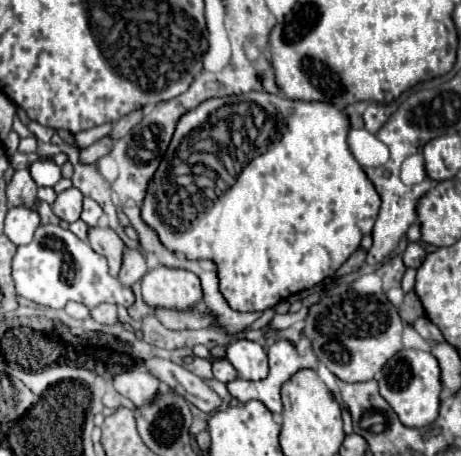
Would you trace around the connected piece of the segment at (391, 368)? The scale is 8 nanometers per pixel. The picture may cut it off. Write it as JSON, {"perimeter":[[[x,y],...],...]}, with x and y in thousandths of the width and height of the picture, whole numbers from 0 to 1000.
{"perimeter":[[[870,765],[852,779],[831,814],[822,836],[826,871],[852,893],[870,928],[883,936],[922,936],[935,932],[952,910],[952,862],[957,862],[957,809],[948,787],[909,765]]]}

